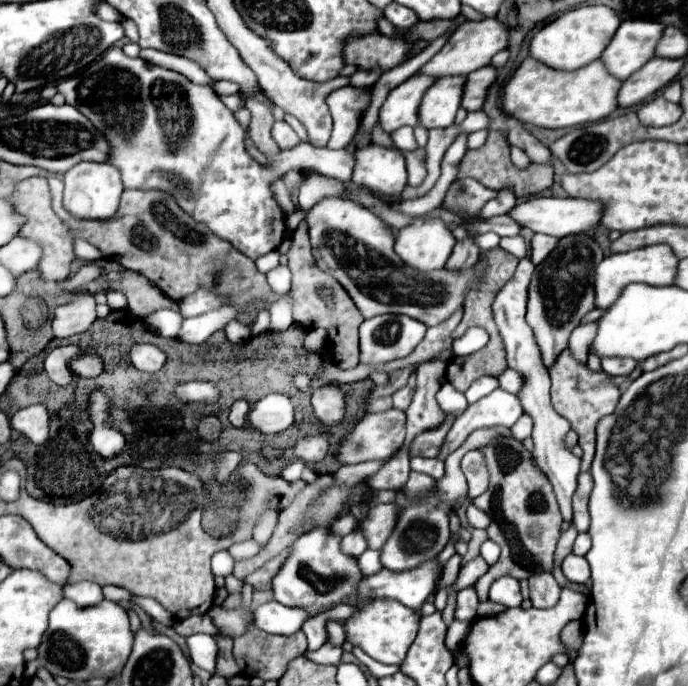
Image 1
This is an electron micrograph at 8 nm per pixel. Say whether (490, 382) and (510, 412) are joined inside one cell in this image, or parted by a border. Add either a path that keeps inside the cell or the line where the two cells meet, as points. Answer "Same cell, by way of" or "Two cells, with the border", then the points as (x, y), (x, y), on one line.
Two cells, with the border (469, 405), (476, 403), (476, 401), (486, 397), (486, 395), (490, 395), (494, 389), (500, 388)

